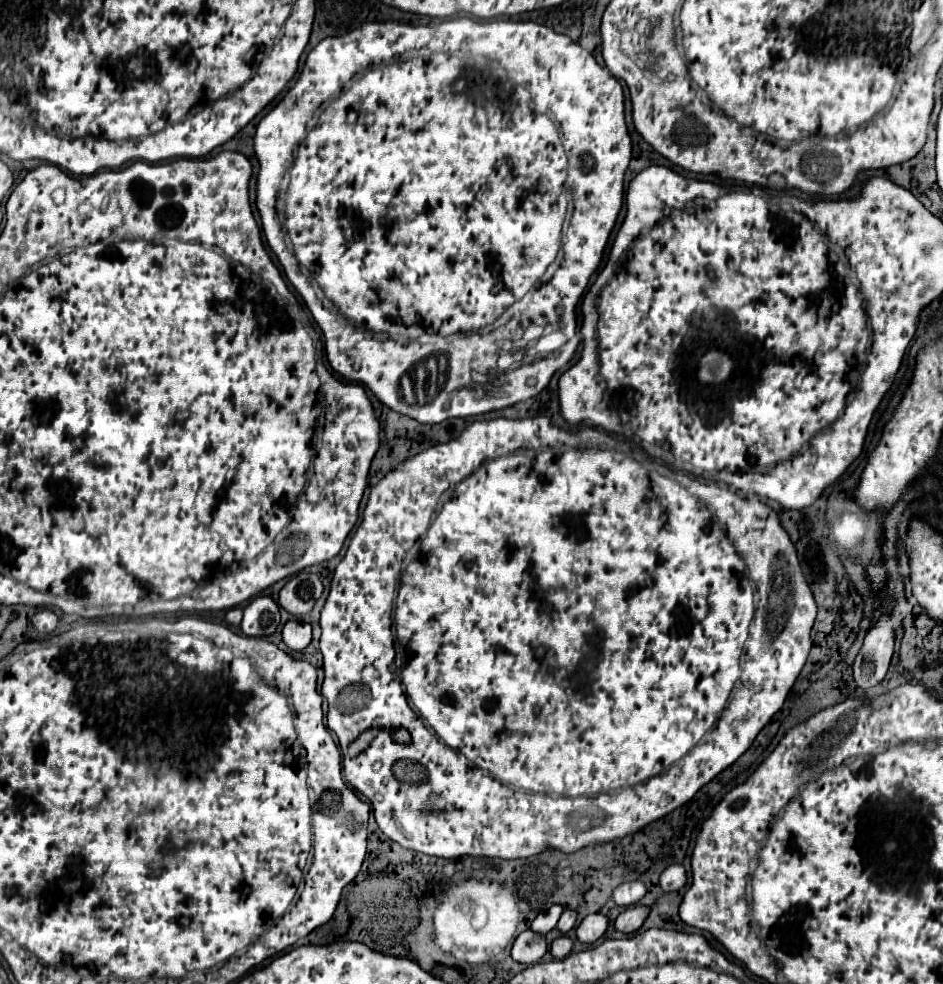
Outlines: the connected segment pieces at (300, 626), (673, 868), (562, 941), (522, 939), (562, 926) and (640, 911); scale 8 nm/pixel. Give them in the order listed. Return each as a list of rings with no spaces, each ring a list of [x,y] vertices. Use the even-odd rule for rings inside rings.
[[[289,621],[283,627],[283,643],[291,651],[303,651],[311,643],[311,625],[305,621]]]
[[[669,865],[663,873],[661,873],[661,887],[663,891],[679,891],[683,889],[687,883],[687,875],[685,869],[681,865]]]
[[[557,937],[553,943],[551,943],[551,955],[555,957],[555,959],[565,959],[567,955],[569,955],[569,951],[571,951],[571,939],[569,937]]]
[[[523,931],[513,943],[511,957],[517,963],[531,965],[531,963],[541,961],[545,951],[547,951],[547,943],[545,943],[543,935],[535,935],[533,931]]]
[[[565,909],[565,911],[561,913],[561,919],[559,919],[559,923],[557,923],[557,929],[559,929],[561,933],[567,933],[567,931],[573,929],[575,921],[577,921],[577,913],[571,911],[571,909]]]
[[[629,907],[615,919],[615,929],[627,935],[635,933],[643,925],[647,913],[649,913],[647,907]]]

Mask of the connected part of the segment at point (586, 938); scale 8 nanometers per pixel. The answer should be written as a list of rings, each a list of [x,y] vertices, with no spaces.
[[[601,913],[587,915],[587,917],[579,923],[579,927],[577,927],[577,939],[579,939],[581,943],[585,943],[585,945],[595,943],[595,941],[605,933],[607,925],[609,925],[609,921],[607,921],[605,915],[601,915]]]

